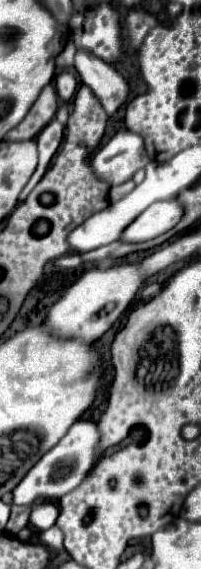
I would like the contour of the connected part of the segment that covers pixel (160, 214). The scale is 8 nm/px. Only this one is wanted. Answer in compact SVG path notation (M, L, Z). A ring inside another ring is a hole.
M176 199L158 201L150 205L134 223L126 227L122 233L122 241L126 243L140 243L154 239L166 231L170 231L184 215L184 207Z

